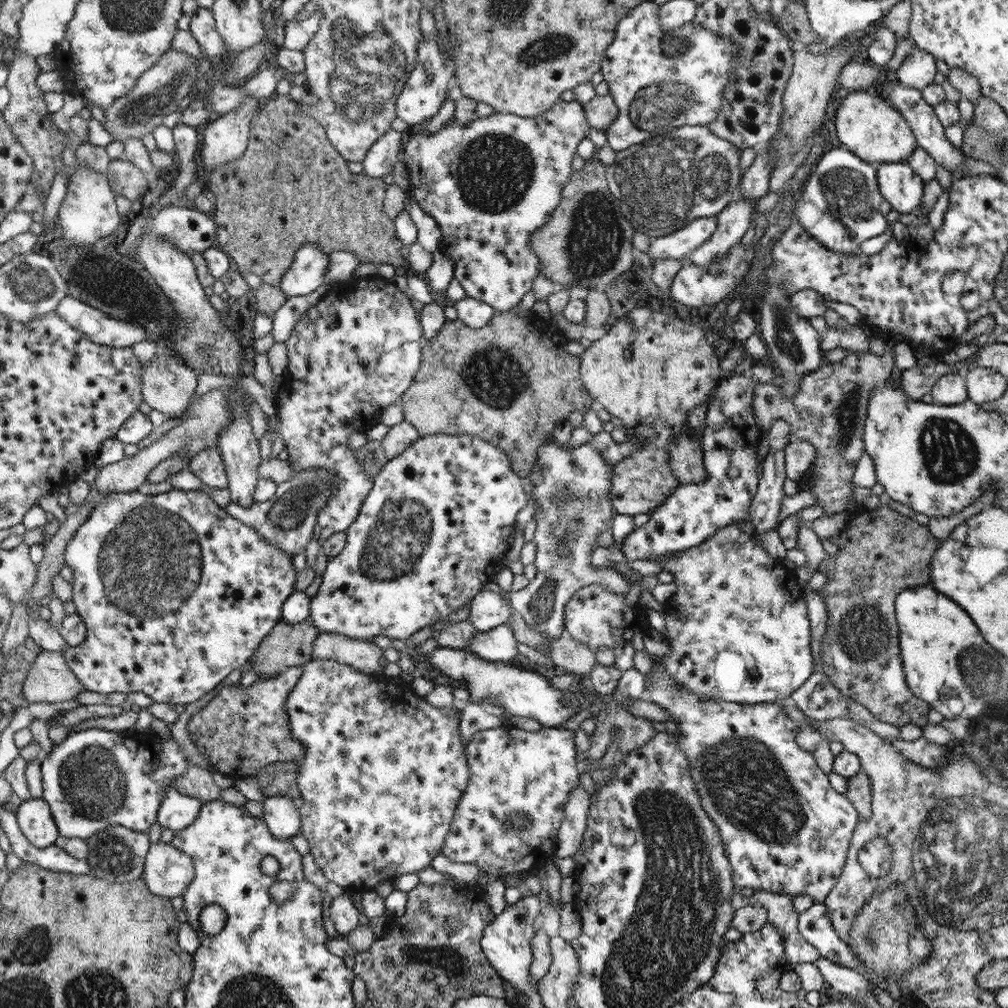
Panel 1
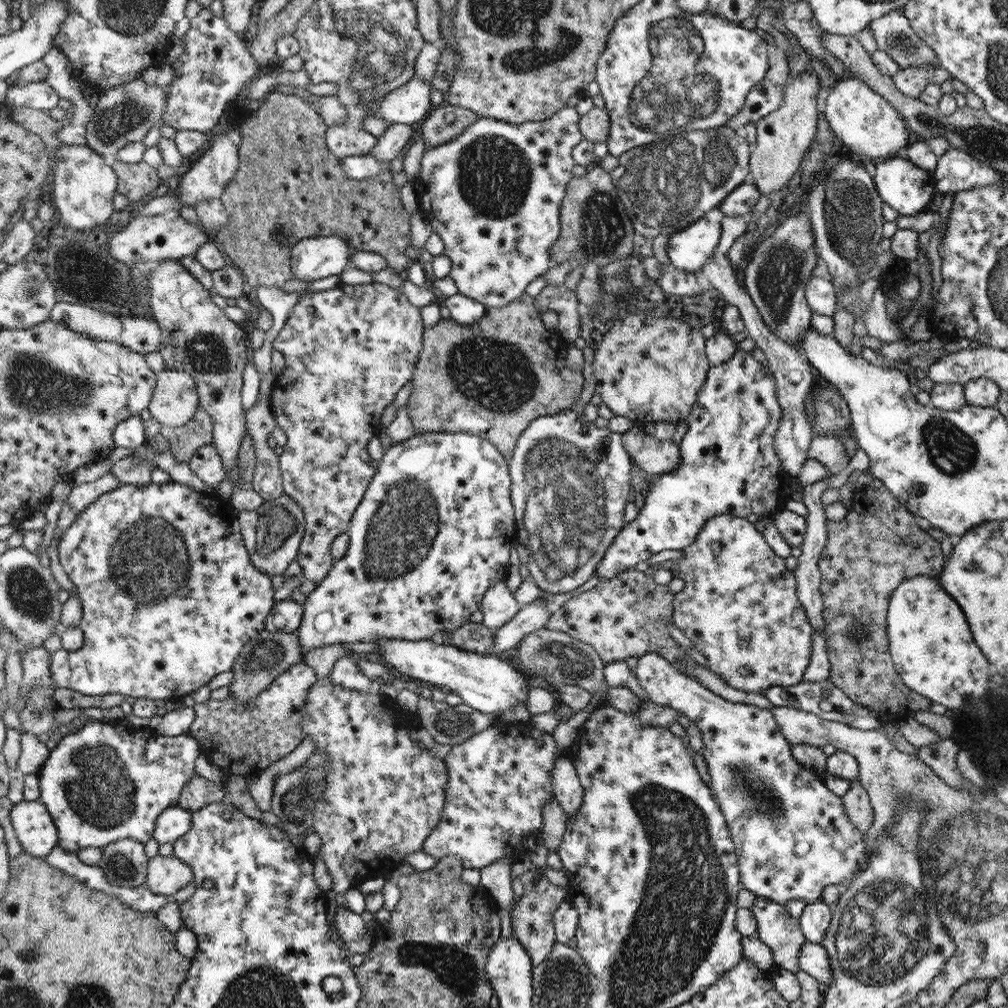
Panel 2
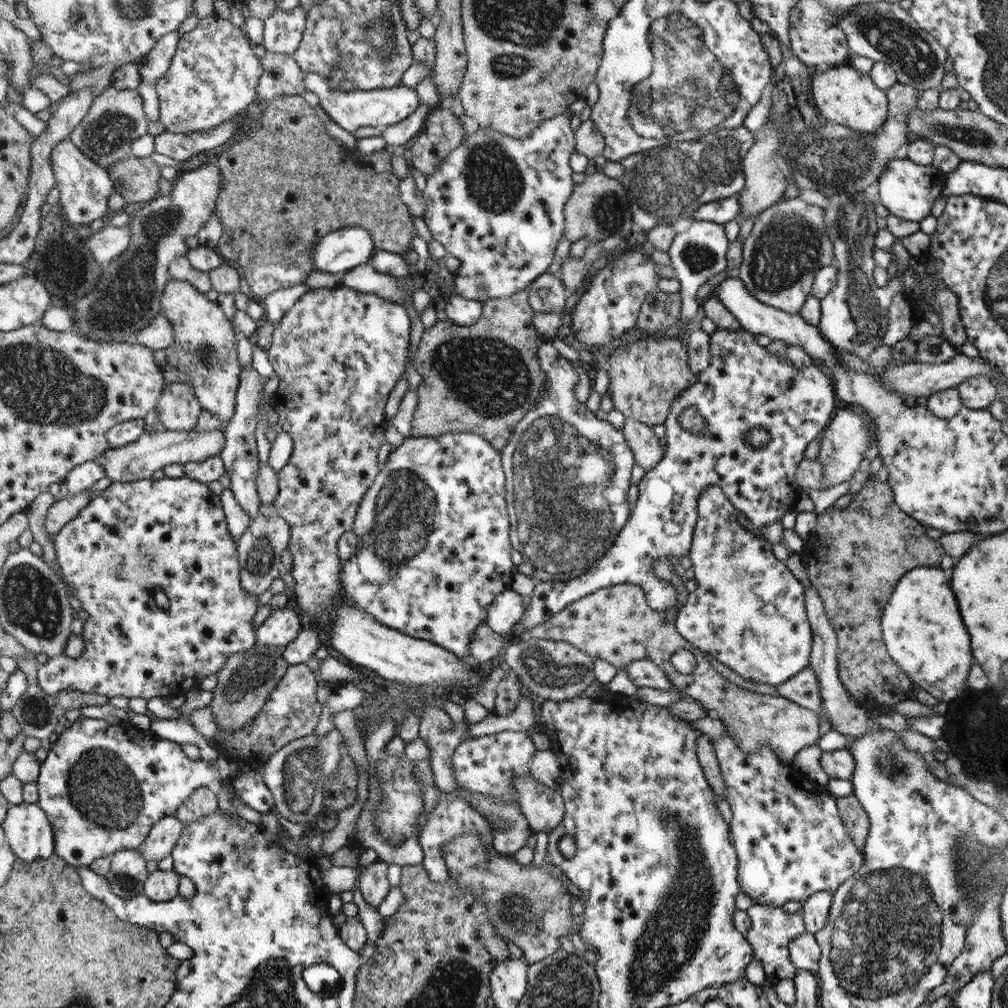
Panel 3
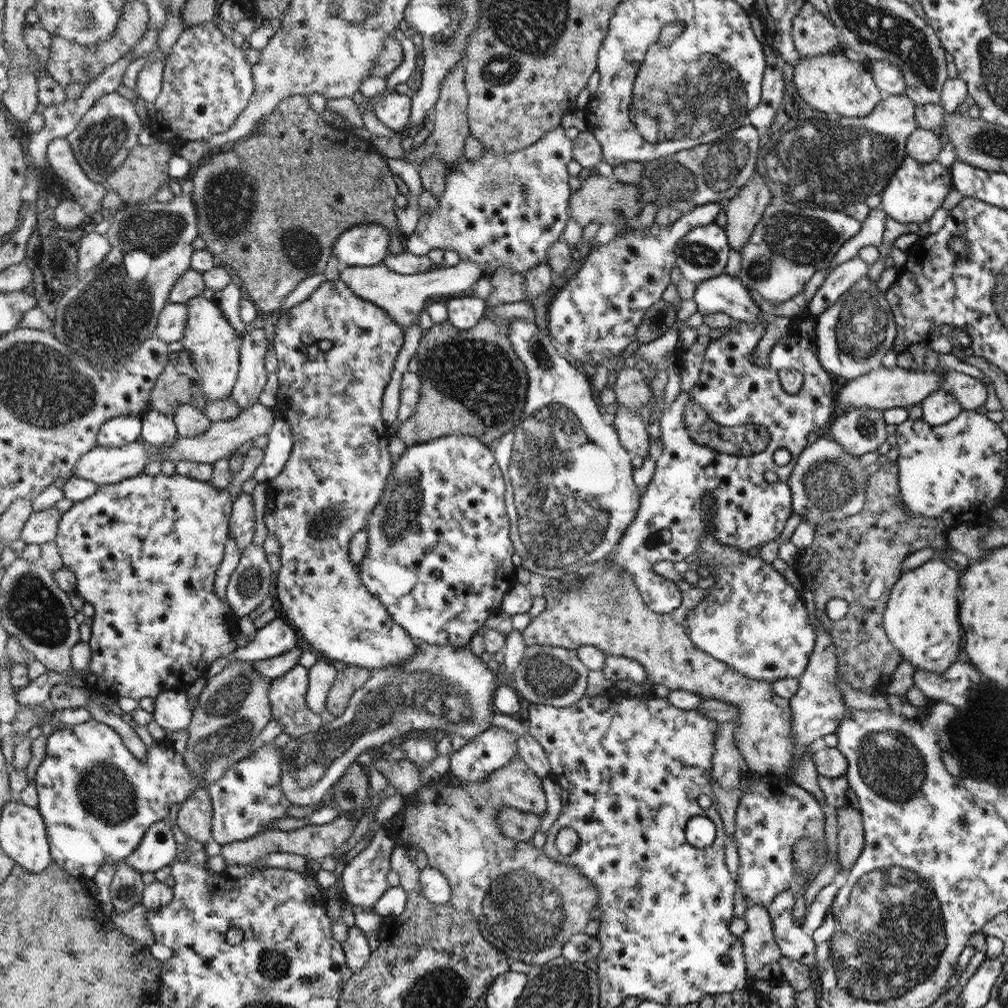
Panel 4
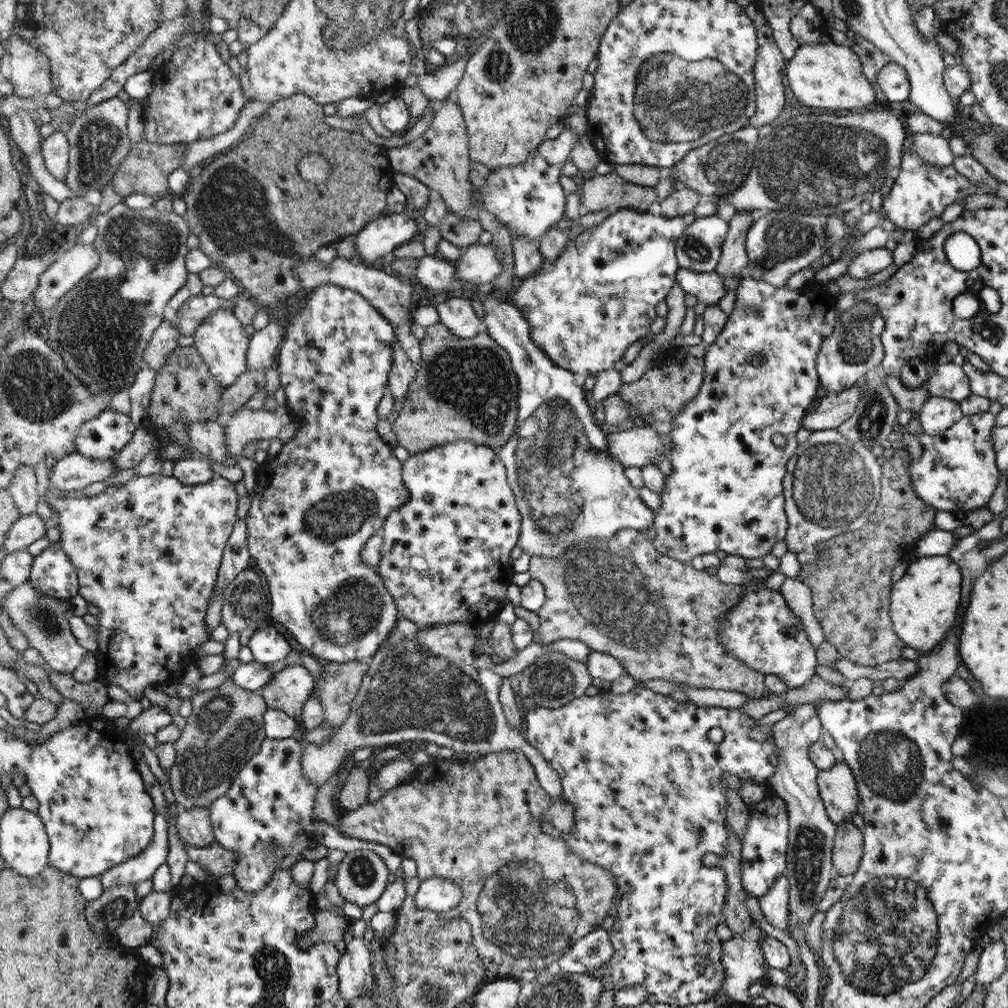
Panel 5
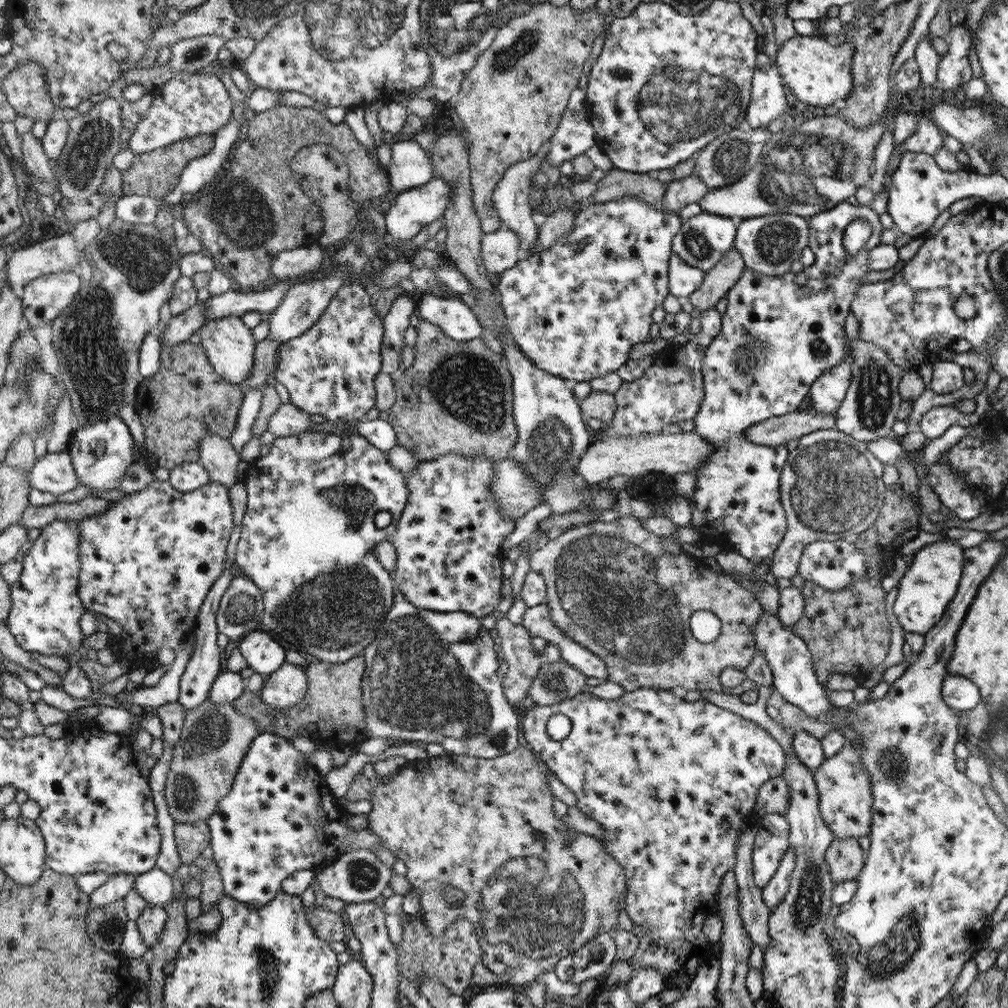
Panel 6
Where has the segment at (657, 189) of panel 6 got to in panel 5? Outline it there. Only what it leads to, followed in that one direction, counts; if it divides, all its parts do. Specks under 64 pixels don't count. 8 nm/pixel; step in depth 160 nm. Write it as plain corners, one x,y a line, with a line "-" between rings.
615,171
598,175
580,184
582,210
597,213
602,210
638,209
647,211
656,202
654,188
622,179

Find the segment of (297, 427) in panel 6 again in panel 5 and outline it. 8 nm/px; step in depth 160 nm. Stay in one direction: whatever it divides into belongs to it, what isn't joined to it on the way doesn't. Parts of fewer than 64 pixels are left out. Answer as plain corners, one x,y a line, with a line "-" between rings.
278,405
275,411
241,407
236,413
222,420
229,456
242,456
248,442
277,438
282,427
288,423
290,412
285,405

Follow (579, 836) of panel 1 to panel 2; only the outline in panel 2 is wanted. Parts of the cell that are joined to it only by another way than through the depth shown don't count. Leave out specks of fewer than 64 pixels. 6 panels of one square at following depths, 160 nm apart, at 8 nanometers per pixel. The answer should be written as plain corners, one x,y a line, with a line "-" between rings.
556,757
551,770
554,798
564,808
568,821
578,812
583,801
584,787
580,784
576,769
569,758

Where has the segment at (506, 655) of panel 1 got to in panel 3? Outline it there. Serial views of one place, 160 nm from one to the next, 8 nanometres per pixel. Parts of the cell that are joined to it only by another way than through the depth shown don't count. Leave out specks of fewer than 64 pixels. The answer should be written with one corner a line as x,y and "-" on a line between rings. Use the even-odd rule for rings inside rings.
716,329
711,334
710,366
701,370
697,380
683,390
671,404
671,410
664,424
666,427
664,458
654,466
654,469
646,471
639,482
636,509
632,511
627,526
622,528
620,536
607,554
584,575
565,581
536,580
530,607
523,614
522,626
515,633
548,622
569,604
613,584
639,584
646,592
647,603
652,610
662,612
672,608
678,598
677,588
671,582
659,580
654,576
654,565
658,562
658,558
664,558
668,554
676,557
689,554
698,522
698,504
703,492
711,486
718,486
723,490
724,496
728,497
731,504
736,505
736,509
750,520
750,524
756,530
761,530
762,526
770,522
780,521
795,508
796,501
800,497
801,489
796,482
795,473
798,471
800,460
804,458
804,450
808,442
812,442
826,428
826,424
832,418
830,414
834,414
834,410
836,410
834,388
823,370
812,365
796,368
785,358
758,345
754,334
746,329
737,331
-
788,380
792,380
790,388
786,386
-
691,407
696,411
695,416
702,417
706,422
699,432
702,435
690,434
692,440
684,440
684,430
678,424
678,416
682,410
-
751,428
766,429
770,442
768,441
761,449
753,448
746,441
747,432

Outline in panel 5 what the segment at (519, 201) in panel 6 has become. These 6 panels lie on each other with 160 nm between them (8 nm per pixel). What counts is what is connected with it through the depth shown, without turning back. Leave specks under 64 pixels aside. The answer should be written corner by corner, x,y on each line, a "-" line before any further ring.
514,236
511,245
514,255
513,274
516,277
530,277
538,269
546,267
546,260
532,239

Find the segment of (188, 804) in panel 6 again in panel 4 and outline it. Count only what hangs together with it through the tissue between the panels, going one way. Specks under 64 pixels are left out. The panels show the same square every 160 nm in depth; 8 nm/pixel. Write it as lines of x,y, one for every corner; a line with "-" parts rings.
252,660
231,662
222,672
207,678
207,683
197,698
198,708
194,708
190,724
186,751
182,753
191,774
203,780
202,788
208,789
219,782
225,773
239,760
246,759
254,748
255,738
271,721
270,688
272,678
264,678
253,668

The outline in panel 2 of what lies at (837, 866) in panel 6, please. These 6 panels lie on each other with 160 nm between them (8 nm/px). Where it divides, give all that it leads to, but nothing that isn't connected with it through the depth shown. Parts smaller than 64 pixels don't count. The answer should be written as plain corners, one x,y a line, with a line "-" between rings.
851,779
850,788
843,794
843,807
852,824
863,834
866,834
874,820
874,809
867,790
858,779

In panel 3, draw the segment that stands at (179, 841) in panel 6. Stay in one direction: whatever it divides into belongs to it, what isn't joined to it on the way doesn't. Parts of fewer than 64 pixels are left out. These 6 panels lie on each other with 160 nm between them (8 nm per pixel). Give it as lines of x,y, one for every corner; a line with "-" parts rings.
204,786
197,788
174,815
182,824
188,825
200,820
203,816
216,812
218,806
219,799
215,788
213,786

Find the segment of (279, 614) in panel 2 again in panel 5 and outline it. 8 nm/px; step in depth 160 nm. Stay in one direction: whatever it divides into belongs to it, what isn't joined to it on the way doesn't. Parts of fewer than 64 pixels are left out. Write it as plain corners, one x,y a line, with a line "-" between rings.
274,627
258,628
251,636
247,646
254,660
266,665
284,660
288,653
293,651
288,640

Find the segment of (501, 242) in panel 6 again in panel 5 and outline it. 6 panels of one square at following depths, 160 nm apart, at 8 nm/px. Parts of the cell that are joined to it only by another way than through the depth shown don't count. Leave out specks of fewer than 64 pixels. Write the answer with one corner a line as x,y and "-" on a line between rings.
475,242
464,248
460,258
454,262
455,279
473,285
493,282
505,269
505,262
497,255
495,244

